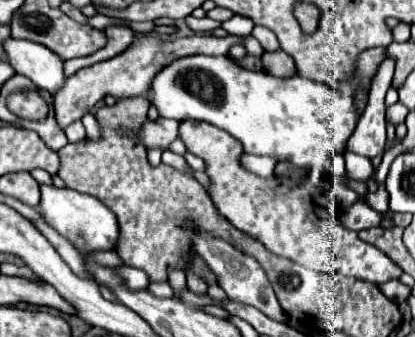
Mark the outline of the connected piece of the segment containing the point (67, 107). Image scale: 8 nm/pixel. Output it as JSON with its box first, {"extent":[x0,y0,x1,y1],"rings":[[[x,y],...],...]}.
{"extent":[54,34,244,128],"rings":[[[202,34],[202,36],[176,38],[176,40],[158,40],[158,38],[140,36],[122,54],[118,54],[110,60],[98,62],[94,66],[82,68],[66,80],[66,84],[54,94],[56,122],[60,128],[66,128],[74,120],[80,120],[106,94],[114,94],[116,98],[146,94],[154,80],[154,74],[158,74],[162,68],[166,68],[168,64],[172,64],[178,58],[186,58],[192,54],[228,54],[228,50],[234,44],[242,44],[242,42],[244,42],[242,36],[232,36],[232,34],[228,34],[224,38],[218,38],[214,34]]]}

